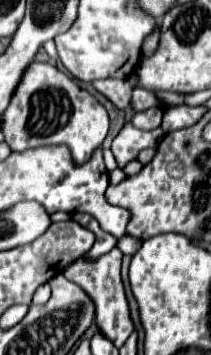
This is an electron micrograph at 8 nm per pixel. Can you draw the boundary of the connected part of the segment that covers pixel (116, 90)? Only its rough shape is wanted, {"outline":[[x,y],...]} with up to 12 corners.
{"outline":[[103,78],[93,86],[117,108],[127,108],[129,80]]}

